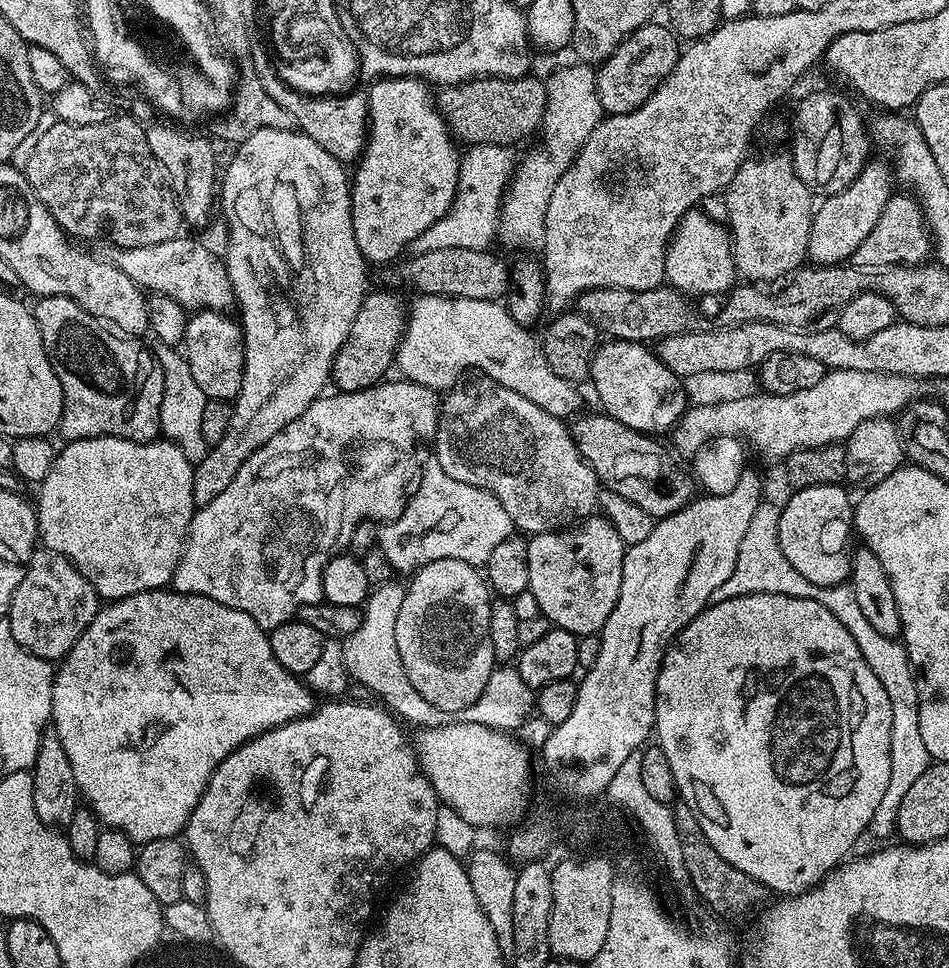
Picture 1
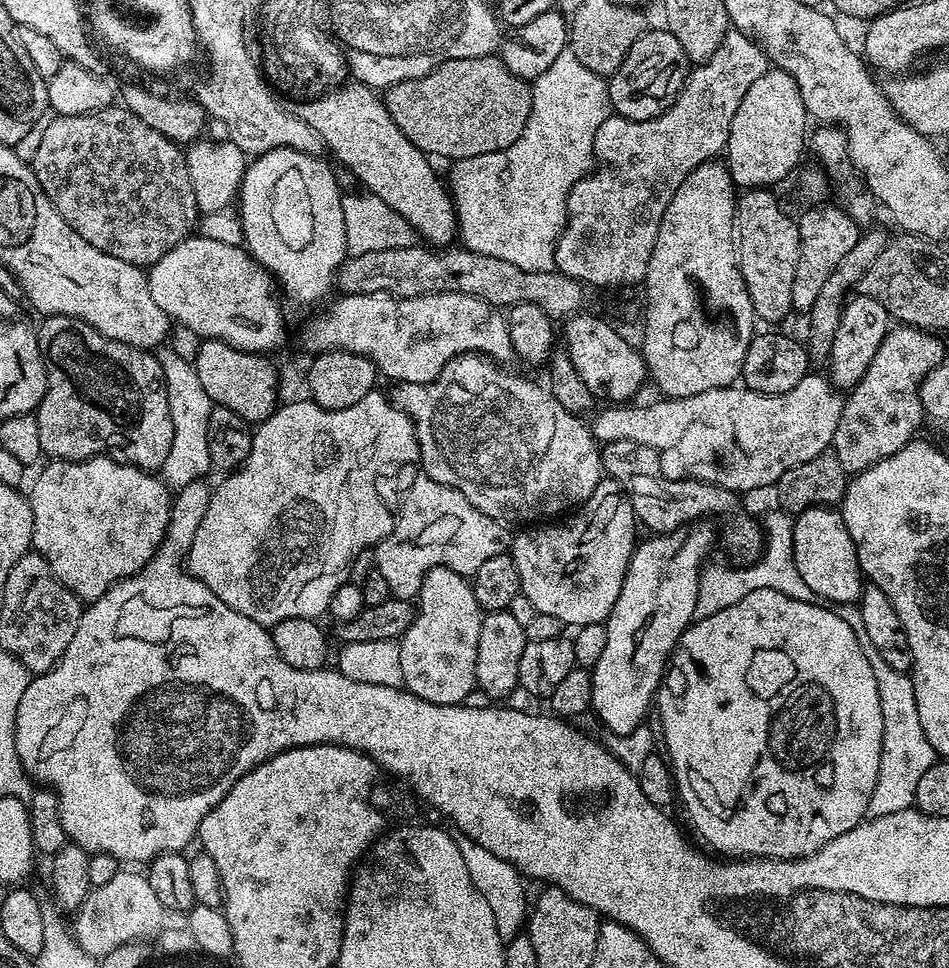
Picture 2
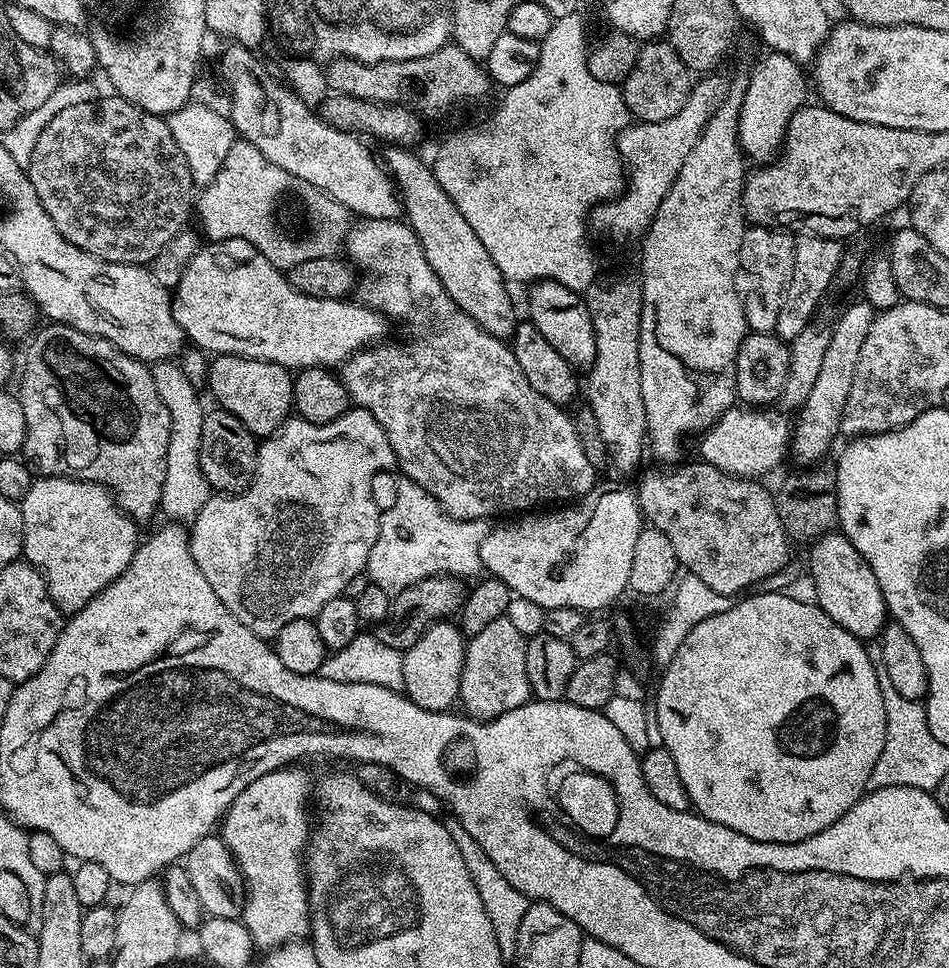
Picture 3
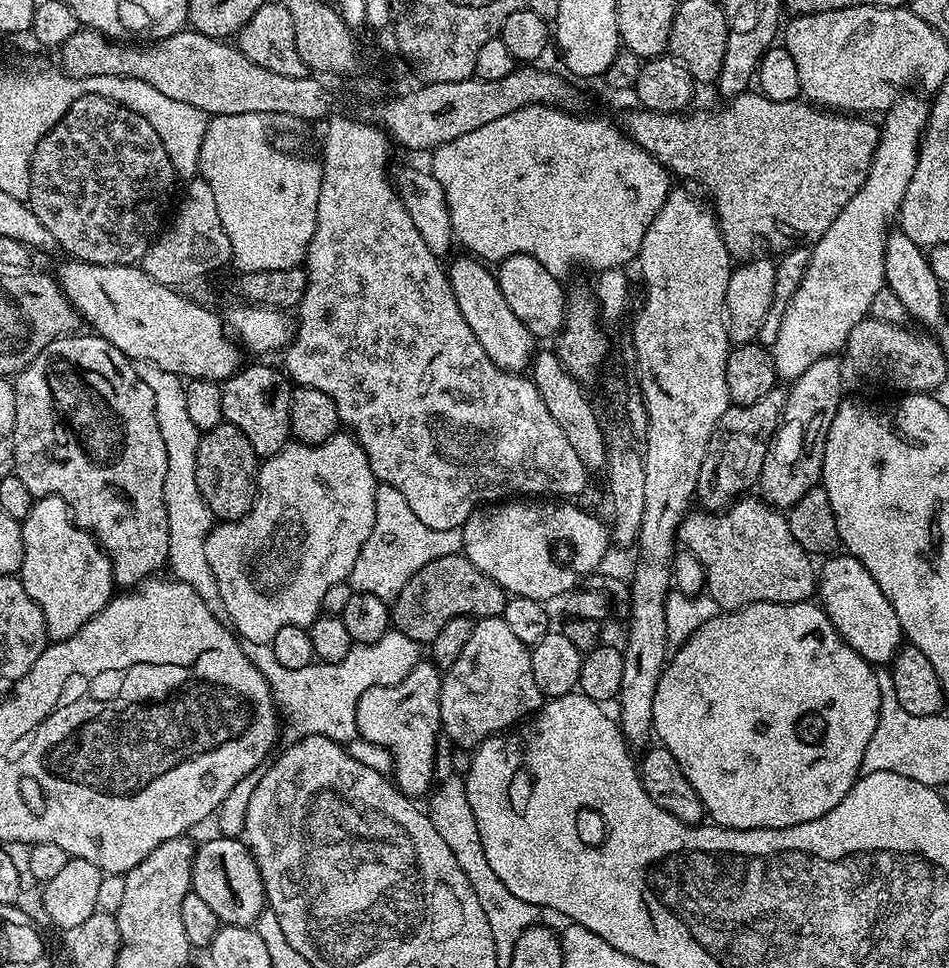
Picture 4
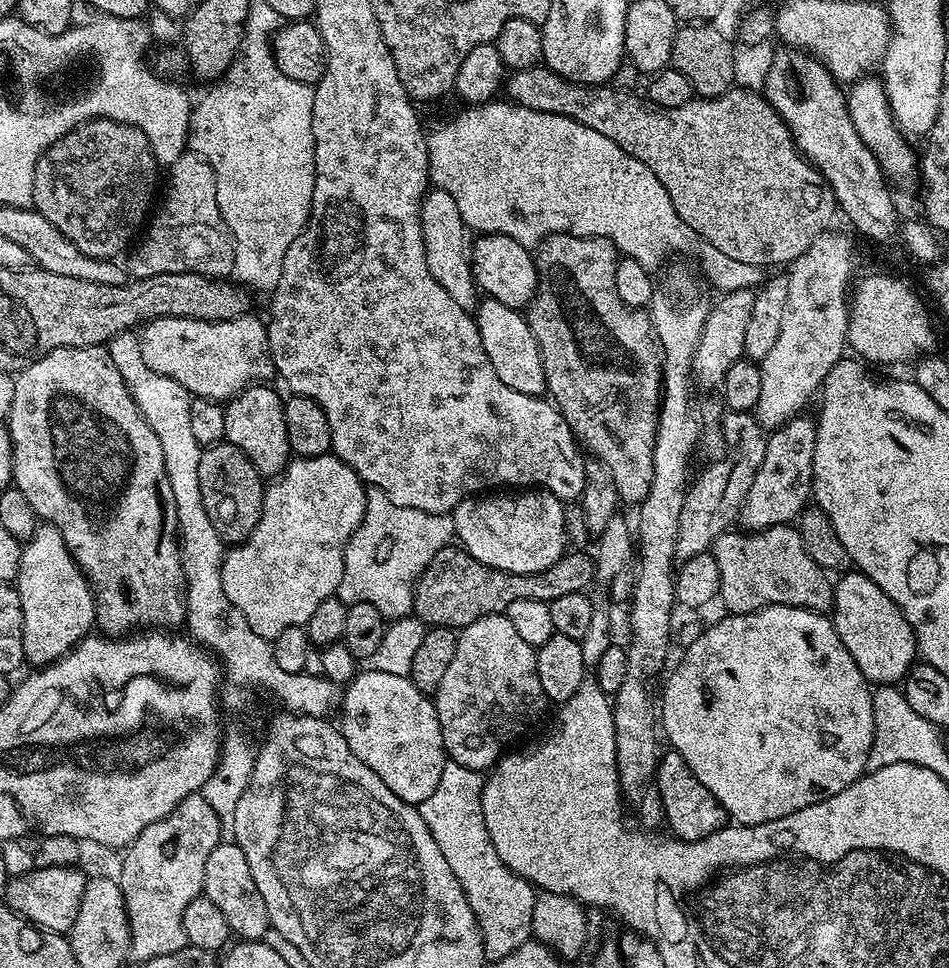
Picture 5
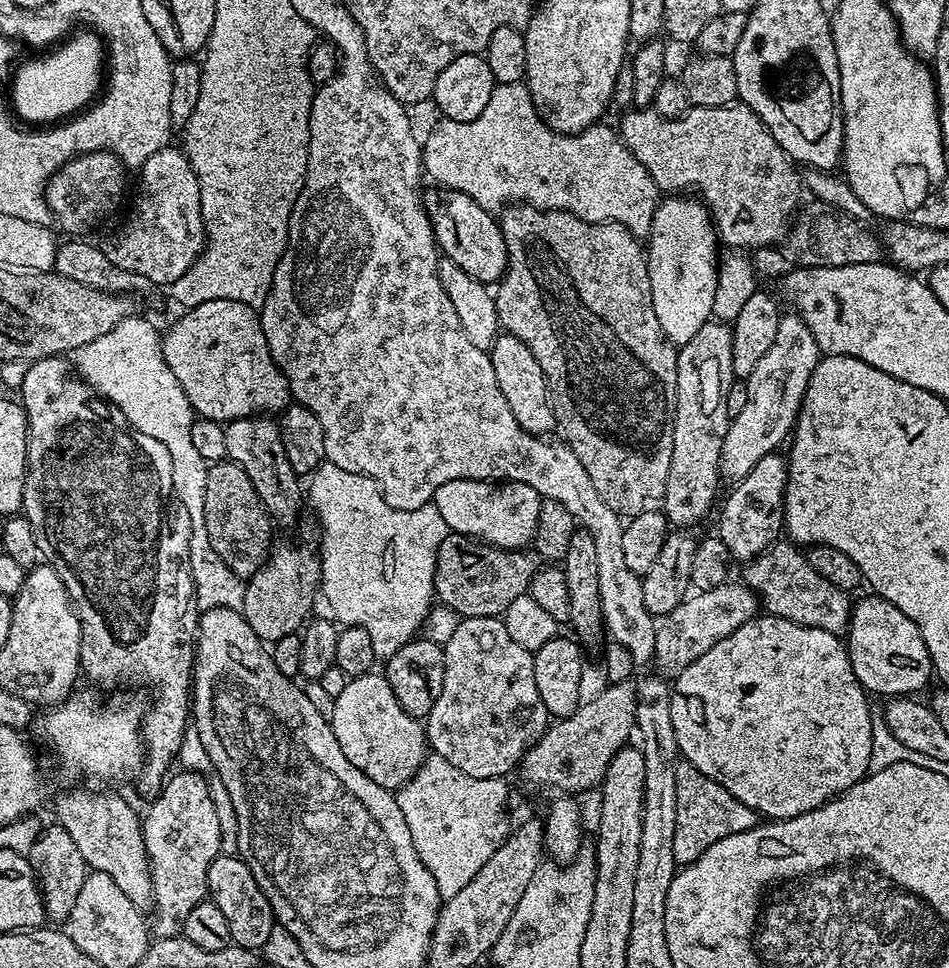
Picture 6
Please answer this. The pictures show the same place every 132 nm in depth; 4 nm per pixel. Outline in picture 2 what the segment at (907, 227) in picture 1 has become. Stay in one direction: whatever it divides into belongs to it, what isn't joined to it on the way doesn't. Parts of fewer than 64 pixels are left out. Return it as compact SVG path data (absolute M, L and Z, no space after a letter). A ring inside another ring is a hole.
M873 226L861 231L858 242L854 242L854 247L843 256L842 262L838 262L838 266L834 266L834 274L830 274L830 278L826 278L826 283L822 285L818 299L814 302L812 309L806 313L806 320L808 320L806 347L809 361L821 360L824 362L831 357L834 346L834 330L838 330L840 321L840 309L844 307L850 293L862 278L862 274L866 274L866 270L870 270L870 266L874 266L874 258L878 258L880 251L888 245L889 239L889 233L884 233L880 226Z

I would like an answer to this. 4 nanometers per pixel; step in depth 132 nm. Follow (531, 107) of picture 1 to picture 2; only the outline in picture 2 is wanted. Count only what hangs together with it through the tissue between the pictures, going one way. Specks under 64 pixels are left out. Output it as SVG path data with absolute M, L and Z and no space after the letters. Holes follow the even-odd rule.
M496 54L447 60L422 78L398 82L386 92L394 126L429 157L441 156L447 162L514 146L530 116L531 101L529 81L510 74Z

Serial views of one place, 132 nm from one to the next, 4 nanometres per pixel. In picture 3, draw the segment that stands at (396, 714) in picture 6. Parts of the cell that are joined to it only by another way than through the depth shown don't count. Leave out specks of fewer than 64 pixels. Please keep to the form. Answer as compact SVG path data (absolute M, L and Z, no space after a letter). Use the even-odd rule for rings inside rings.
M437 622L420 633L418 642L403 653L404 683L416 684L414 699L422 710L447 712L457 703L460 695L460 674L464 665L466 637L452 622Z

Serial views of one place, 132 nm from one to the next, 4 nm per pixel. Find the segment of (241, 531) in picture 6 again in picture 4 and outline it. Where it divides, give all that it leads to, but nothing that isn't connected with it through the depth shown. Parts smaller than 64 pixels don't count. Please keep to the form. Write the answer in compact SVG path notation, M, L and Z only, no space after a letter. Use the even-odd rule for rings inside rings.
M225 422L201 435L196 459L198 490L217 521L240 520L250 511L256 500L257 475L256 451L238 426Z

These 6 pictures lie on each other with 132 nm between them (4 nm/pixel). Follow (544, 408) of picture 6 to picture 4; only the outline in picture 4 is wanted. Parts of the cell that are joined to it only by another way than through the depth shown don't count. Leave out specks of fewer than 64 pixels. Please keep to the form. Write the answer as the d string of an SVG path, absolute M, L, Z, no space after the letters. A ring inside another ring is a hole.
M460 254L456 261L447 265L448 281L454 290L454 298L458 302L458 310L462 310L462 318L466 318L466 326L474 330L478 342L482 342L482 350L490 354L490 358L500 368L517 374L523 373L531 365L534 355L534 337L518 314L510 310L506 298L500 289L497 273L492 272L487 263L481 262L471 254Z

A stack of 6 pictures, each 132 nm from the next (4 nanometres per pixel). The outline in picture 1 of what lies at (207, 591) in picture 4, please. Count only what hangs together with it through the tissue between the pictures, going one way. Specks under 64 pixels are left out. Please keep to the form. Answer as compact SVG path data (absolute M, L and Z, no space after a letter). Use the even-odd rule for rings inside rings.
M153 343L150 351L162 366L164 375L162 410L160 411L160 431L163 439L177 444L182 450L182 454L186 454L188 460L199 462L208 453L210 447L206 438L202 438L202 413L206 410L208 396L202 394L202 389L198 387L194 374L190 374L188 359L184 357L180 348Z

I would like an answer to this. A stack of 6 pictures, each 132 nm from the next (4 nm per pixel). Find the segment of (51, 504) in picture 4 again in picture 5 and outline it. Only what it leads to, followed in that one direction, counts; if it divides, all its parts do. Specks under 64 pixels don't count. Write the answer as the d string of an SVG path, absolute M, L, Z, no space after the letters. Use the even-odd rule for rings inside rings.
M37 527L31 539L23 545L14 587L22 602L20 640L24 644L24 659L29 665L53 664L68 655L93 631L96 604L92 600L92 585L80 573L55 528Z

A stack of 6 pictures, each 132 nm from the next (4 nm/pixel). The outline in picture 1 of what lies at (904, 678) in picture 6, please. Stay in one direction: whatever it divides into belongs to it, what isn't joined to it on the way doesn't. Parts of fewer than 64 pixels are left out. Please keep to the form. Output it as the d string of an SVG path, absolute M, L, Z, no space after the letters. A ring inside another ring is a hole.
M823 484L797 488L788 501L783 501L778 522L778 542L786 562L814 582L814 586L845 583L852 570L848 539L854 536L854 500L848 497L844 484Z

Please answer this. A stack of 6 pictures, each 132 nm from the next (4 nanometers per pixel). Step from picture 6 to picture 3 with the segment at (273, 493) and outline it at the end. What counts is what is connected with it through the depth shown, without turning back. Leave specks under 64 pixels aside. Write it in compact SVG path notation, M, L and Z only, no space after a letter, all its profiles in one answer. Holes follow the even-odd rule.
M217 355L208 366L207 391L212 391L212 396L217 400L223 411L230 413L246 430L250 430L257 438L267 438L275 434L283 426L284 421L293 415L292 407L292 382L294 376L289 369L278 366L274 362L255 360L245 356L222 356Z

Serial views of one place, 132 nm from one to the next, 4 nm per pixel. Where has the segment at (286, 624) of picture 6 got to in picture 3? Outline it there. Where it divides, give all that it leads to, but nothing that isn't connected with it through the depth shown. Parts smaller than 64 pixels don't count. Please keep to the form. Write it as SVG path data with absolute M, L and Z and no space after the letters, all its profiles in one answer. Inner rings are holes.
M349 407L348 411L342 413L337 420L326 424L306 422L302 417L293 415L284 421L283 426L275 434L267 437L257 447L256 473L244 491L235 494L209 495L206 506L202 506L196 519L191 521L188 545L192 551L194 562L198 562L198 570L202 570L202 574L206 574L206 582L210 582L214 594L218 594L218 598L226 606L226 610L230 610L230 614L234 614L234 618L238 618L238 622L242 622L242 626L246 626L246 630L250 630L261 638L275 638L278 630L282 630L282 626L286 626L286 622L294 622L294 618L313 619L318 614L318 610L322 610L322 606L326 606L326 602L330 602L330 598L341 595L350 578L354 578L355 575L363 573L367 569L370 550L374 550L374 538L378 538L382 511L381 505L376 505L376 500L372 497L372 483L375 482L376 475L383 468L395 469L396 455L390 450L390 442L382 430L382 426L378 426L374 414L370 414L366 409Z

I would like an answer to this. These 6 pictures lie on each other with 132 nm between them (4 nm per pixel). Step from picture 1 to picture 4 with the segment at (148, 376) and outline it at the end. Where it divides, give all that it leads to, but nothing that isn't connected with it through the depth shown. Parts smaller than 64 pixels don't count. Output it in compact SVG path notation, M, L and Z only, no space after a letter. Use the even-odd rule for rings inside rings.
M69 334L50 342L50 346L46 346L46 350L42 350L42 354L38 354L38 358L34 358L34 362L27 364L15 377L16 413L14 414L14 430L10 437L13 464L11 467L33 498L57 496L68 503L68 508L72 511L72 519L76 521L77 526L85 528L110 558L113 585L120 590L131 590L137 584L143 584L145 580L155 577L159 573L156 571L160 567L163 569L168 562L170 530L168 529L166 502L164 501L166 442L162 442L162 430L158 426L154 394L150 391L150 386L146 386L146 382L142 382L142 378L138 378L135 363L129 360L126 354L122 354L122 350L118 350L110 342L103 340L101 336L80 335Z

